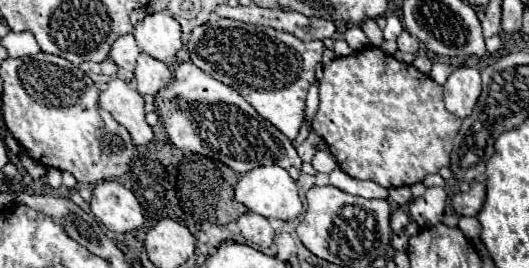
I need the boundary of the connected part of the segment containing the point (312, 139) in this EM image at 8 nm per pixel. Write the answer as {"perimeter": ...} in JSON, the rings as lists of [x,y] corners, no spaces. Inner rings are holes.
{"perimeter":[[[311,132],[311,134],[307,136],[307,140],[305,140],[301,146],[297,146],[297,154],[301,156],[303,162],[311,162],[311,160],[313,160],[313,156],[315,156],[315,152],[317,152],[319,140],[321,140],[321,138],[317,138],[317,136]]]}

